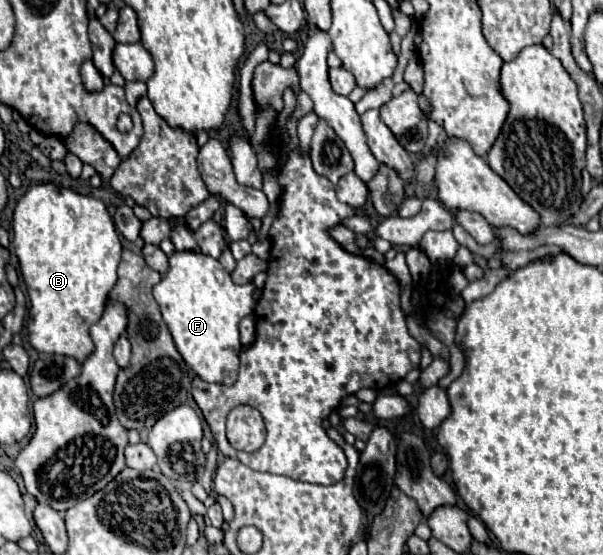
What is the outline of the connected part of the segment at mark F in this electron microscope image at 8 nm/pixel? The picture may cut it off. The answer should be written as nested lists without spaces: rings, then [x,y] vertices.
[[[175,252],[169,256],[169,272],[153,288],[163,320],[175,346],[191,370],[205,382],[233,386],[239,368],[239,322],[253,314],[255,284],[235,284],[219,260],[197,252]]]

